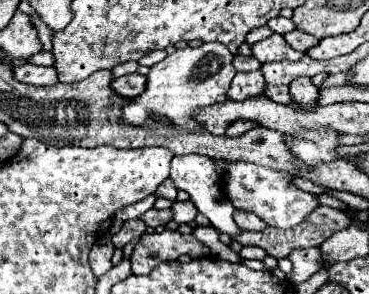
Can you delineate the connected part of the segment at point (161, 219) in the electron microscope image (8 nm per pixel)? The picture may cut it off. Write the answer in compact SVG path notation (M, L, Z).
M150 209L150 211L146 211L146 213L142 215L142 219L146 221L148 227L156 229L156 227L166 225L166 223L172 219L172 211L170 211L170 209L162 209L162 211L158 211L158 209Z

